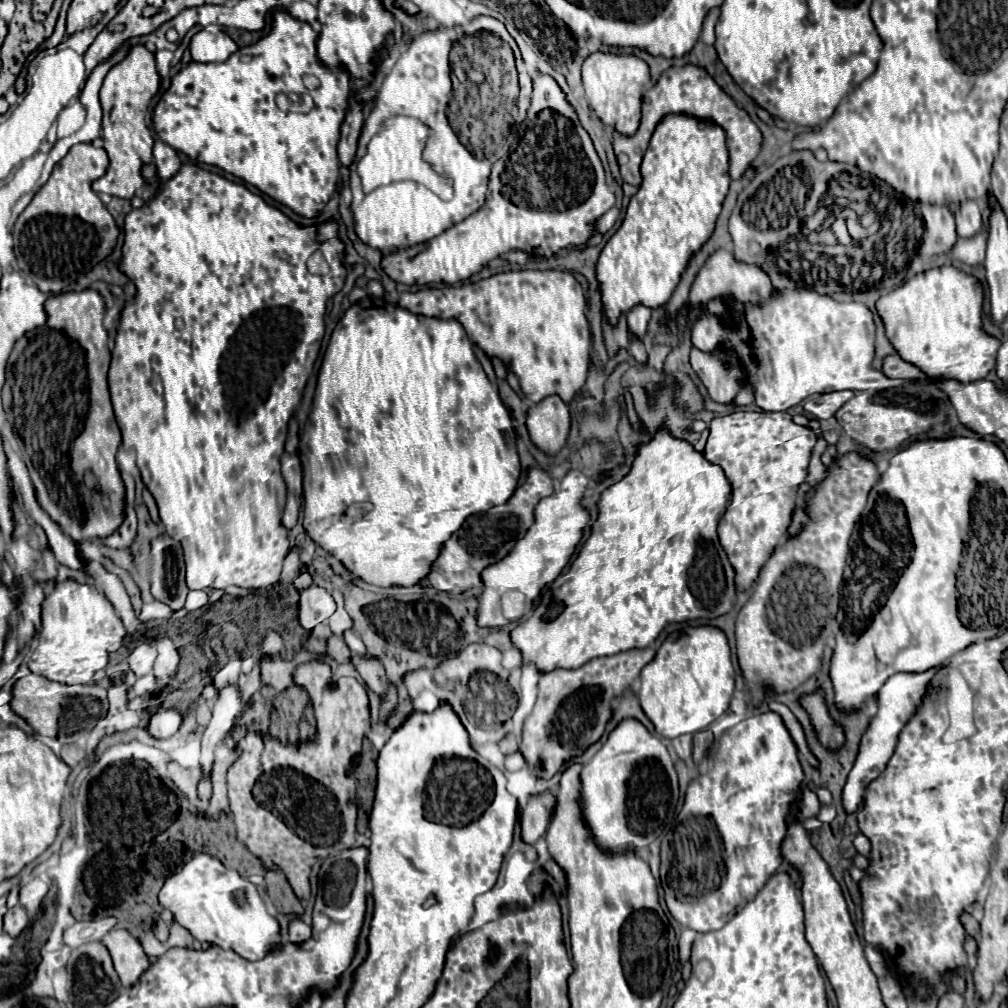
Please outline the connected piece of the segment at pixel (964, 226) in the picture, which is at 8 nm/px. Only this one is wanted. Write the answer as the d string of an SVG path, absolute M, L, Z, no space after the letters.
M972 200L964 202L960 210L956 212L956 230L960 238L970 238L978 234L982 228L982 216L980 216L980 206Z

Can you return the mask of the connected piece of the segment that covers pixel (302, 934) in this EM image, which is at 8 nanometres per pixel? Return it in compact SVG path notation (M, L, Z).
M294 920L290 924L290 930L288 930L288 940L292 944L302 944L304 940L310 940L312 936L312 928L308 924L304 924L302 920Z

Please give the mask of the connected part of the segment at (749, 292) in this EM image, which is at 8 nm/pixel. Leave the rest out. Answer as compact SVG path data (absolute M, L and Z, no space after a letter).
M716 250L712 256L708 256L706 264L702 266L702 270L698 272L692 290L690 290L690 306L694 304L706 304L712 298L724 298L724 296L732 296L740 302L762 302L766 298L770 298L774 294L770 276L754 264L742 264L736 262L734 256L726 250Z

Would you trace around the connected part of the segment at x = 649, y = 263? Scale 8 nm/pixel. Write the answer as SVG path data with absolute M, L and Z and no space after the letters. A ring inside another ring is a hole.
M670 114L656 126L656 132L644 154L640 172L642 186L632 196L622 226L606 242L596 264L596 280L602 296L602 308L612 326L616 326L620 316L636 304L644 304L652 310L664 306L674 292L690 256L710 238L730 186L726 134L714 122L696 120L684 114Z

